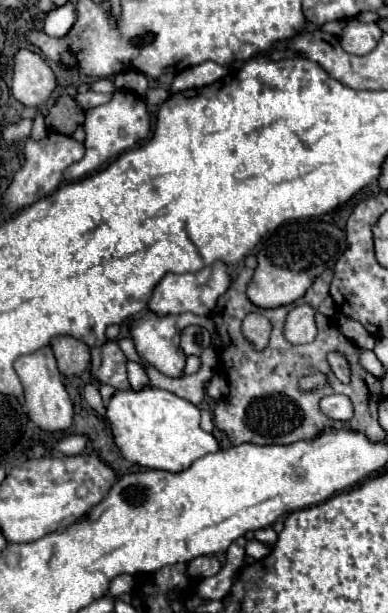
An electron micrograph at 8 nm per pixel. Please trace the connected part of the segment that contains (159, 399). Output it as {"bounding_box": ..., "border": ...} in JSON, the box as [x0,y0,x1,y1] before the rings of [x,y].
{"bounding_box":[105,385,219,473],"border":[[[151,385],[141,391],[115,391],[105,407],[105,417],[121,455],[147,469],[177,473],[187,469],[199,457],[219,449],[217,439],[211,433],[201,431],[199,409],[193,403]]]}

